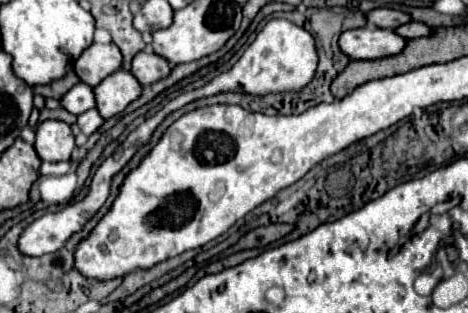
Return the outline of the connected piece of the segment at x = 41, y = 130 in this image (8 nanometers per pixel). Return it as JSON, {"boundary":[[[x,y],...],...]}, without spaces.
{"boundary":[[[44,120],[42,124],[38,124],[34,148],[40,160],[46,160],[46,162],[70,160],[74,146],[76,146],[74,134],[66,122]]]}

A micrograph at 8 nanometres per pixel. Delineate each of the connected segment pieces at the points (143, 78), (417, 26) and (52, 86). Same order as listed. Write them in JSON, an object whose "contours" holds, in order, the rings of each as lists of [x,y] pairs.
{"contours":[[[[142,50],[132,58],[132,76],[142,84],[148,86],[164,76],[170,74],[170,64],[166,64],[166,60],[162,60],[160,56],[154,56],[154,52]]],[[[406,22],[406,24],[398,26],[394,32],[400,34],[402,38],[406,38],[406,40],[412,40],[412,38],[426,36],[426,34],[430,34],[432,30],[430,30],[426,24],[422,24],[422,22]]],[[[70,70],[64,78],[60,78],[60,80],[54,80],[54,82],[50,82],[50,84],[46,84],[46,86],[36,86],[34,88],[34,92],[36,94],[40,94],[40,96],[44,96],[44,98],[62,98],[62,94],[66,94],[74,84],[78,84],[80,80],[78,80],[78,76],[74,76],[74,72]]]]}

